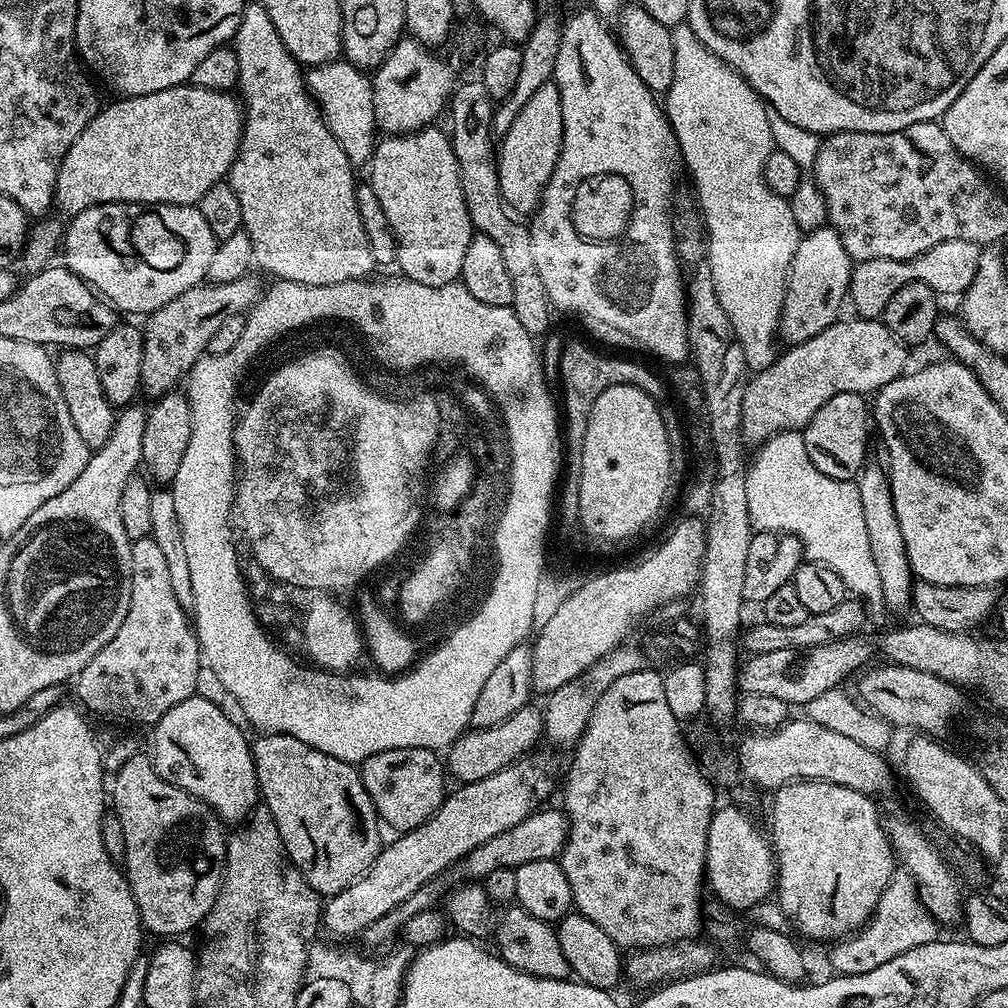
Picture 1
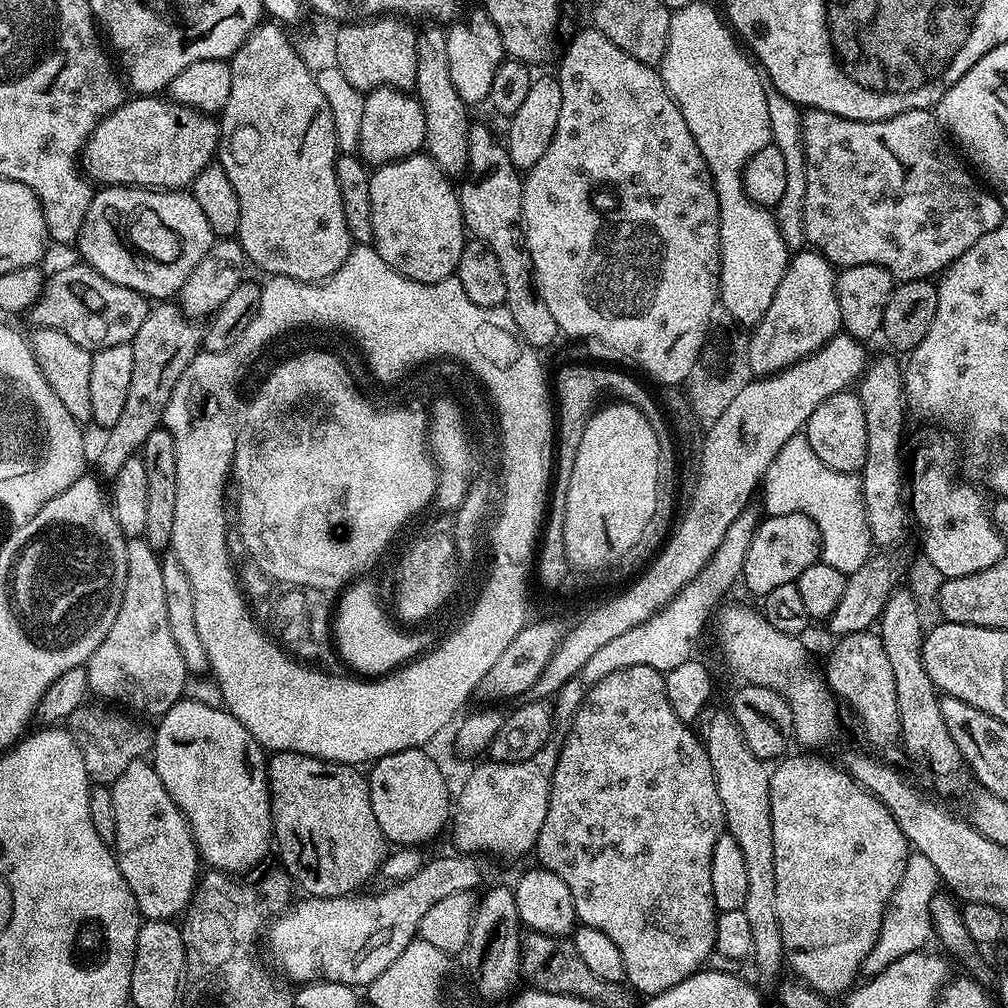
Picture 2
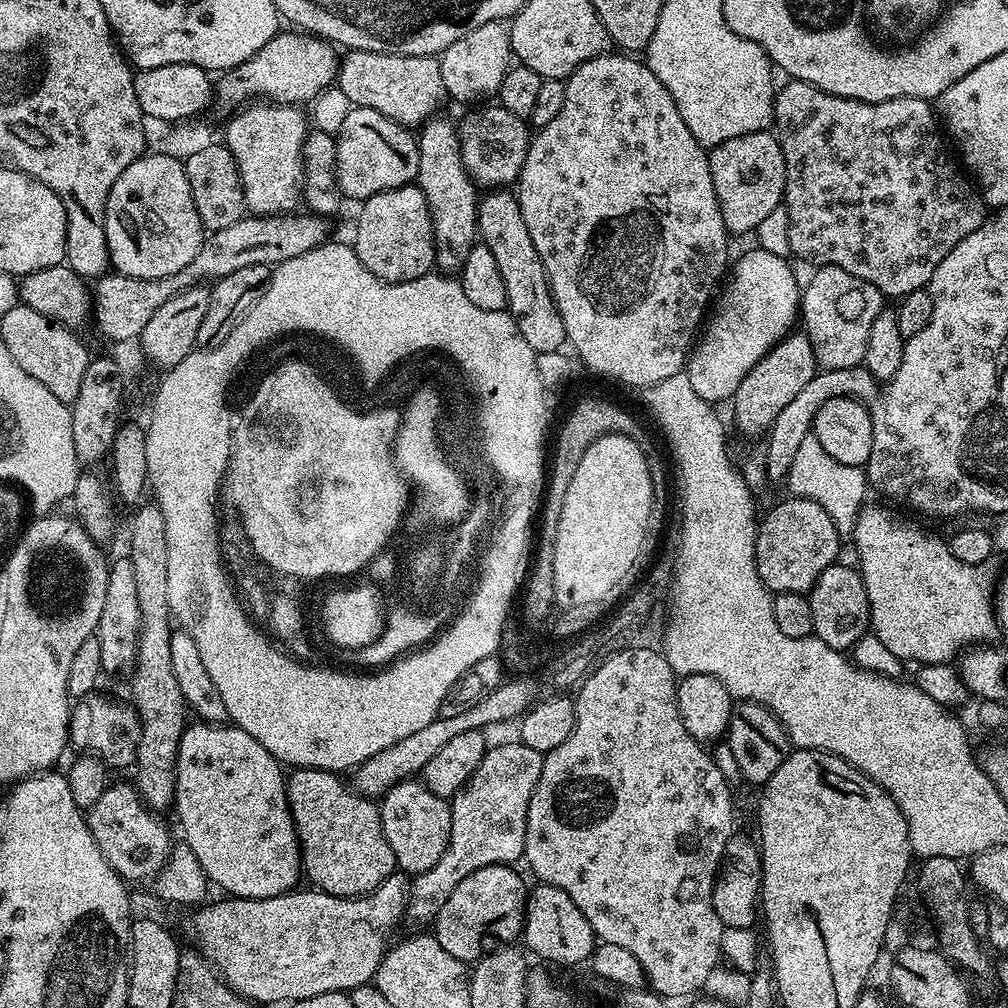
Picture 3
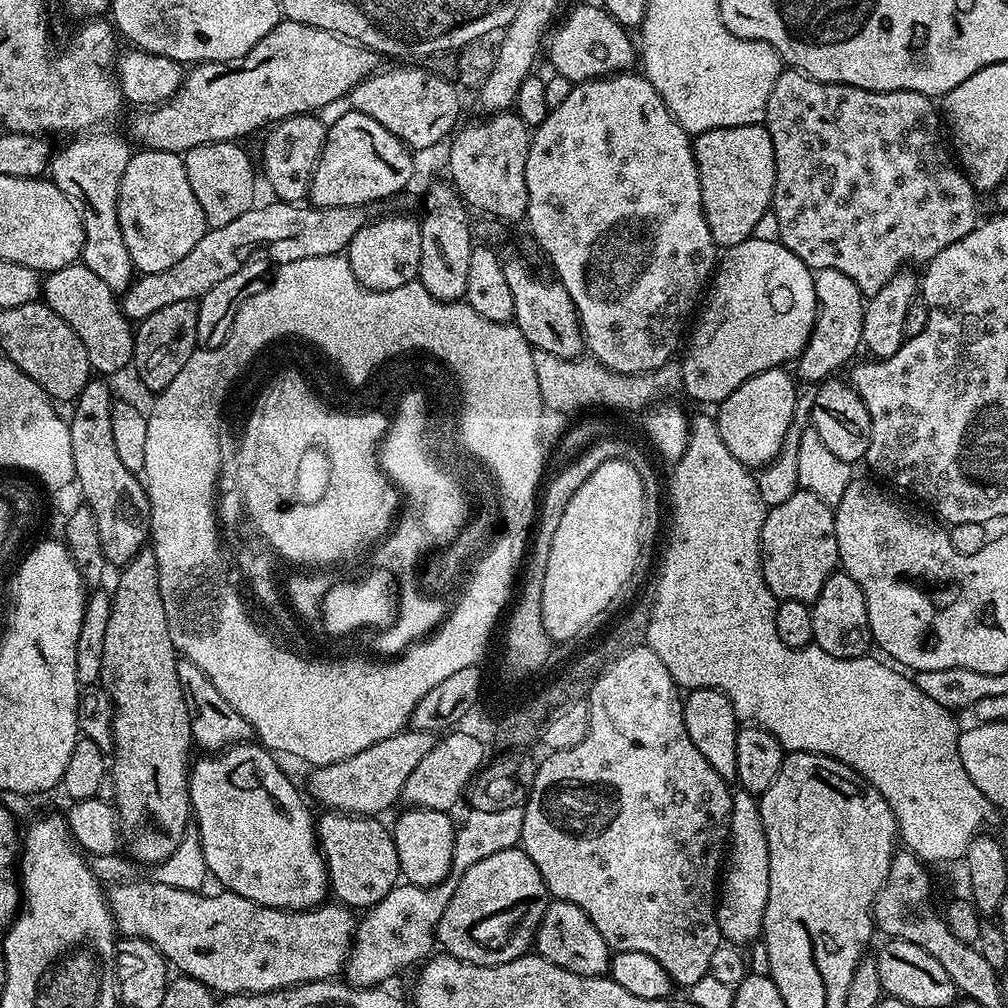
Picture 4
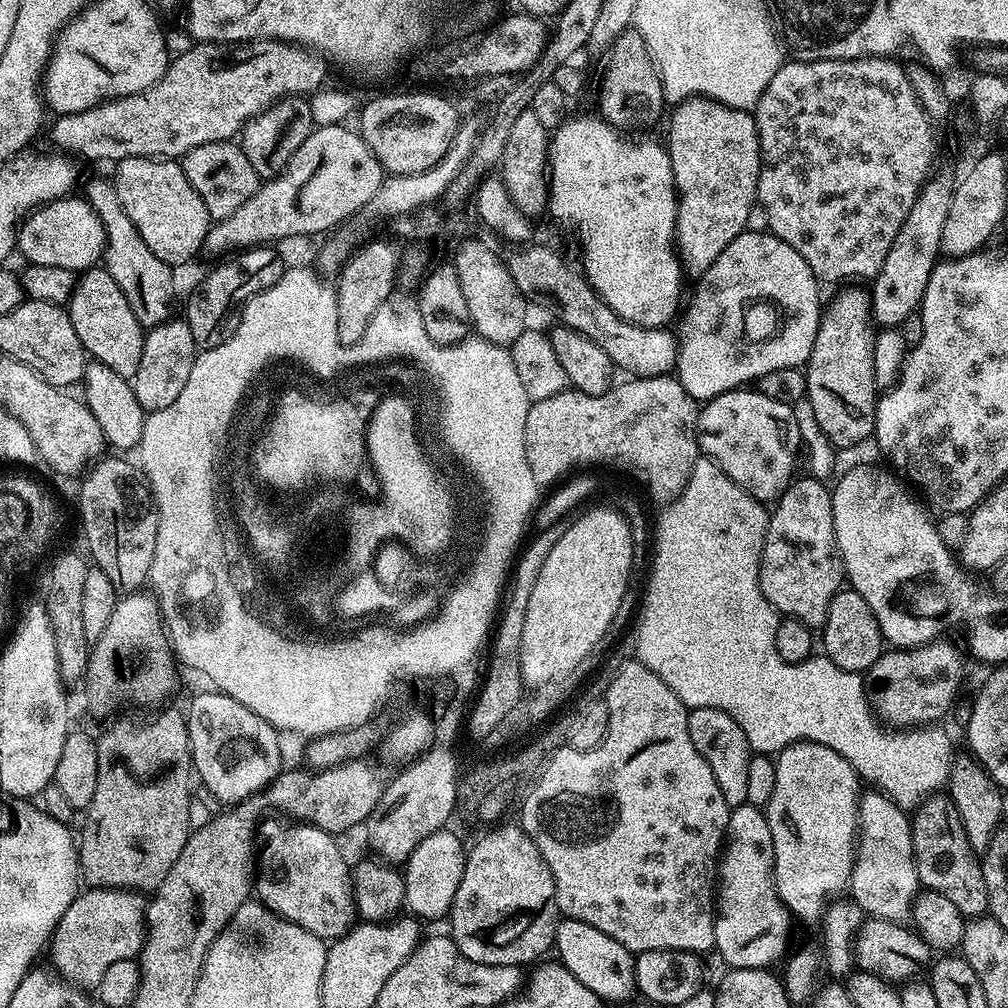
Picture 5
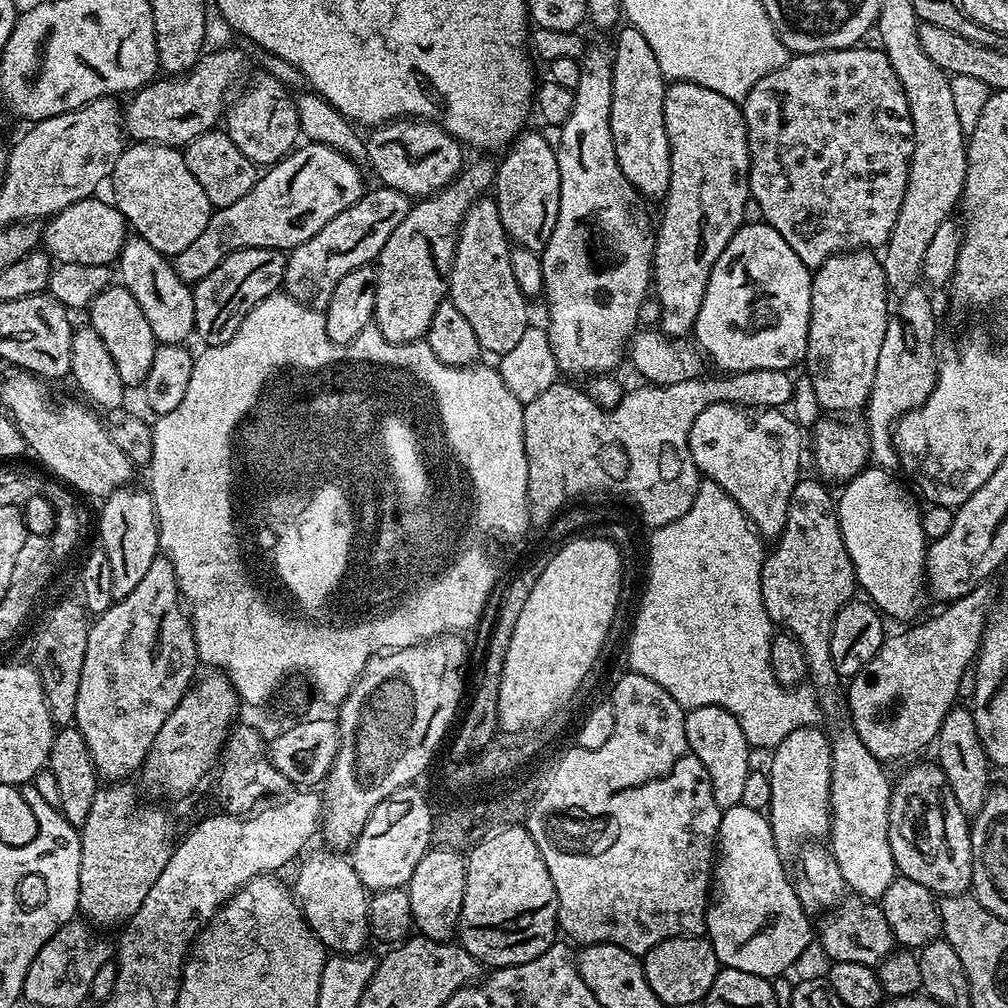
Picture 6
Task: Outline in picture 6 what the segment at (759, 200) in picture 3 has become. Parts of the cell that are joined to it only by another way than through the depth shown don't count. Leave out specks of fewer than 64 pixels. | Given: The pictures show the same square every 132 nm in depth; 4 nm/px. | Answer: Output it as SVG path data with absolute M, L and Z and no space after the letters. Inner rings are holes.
M685 80L669 83L664 90L664 117L666 138L670 142L670 186L662 201L664 213L660 216L660 229L654 232L652 279L654 300L660 305L659 331L666 336L684 338L696 327L698 310L702 310L702 298L714 262L718 262L722 250L726 250L726 242L734 238L744 223L746 202L750 199L750 150L743 107L718 94L718 90L706 90L706 86Z

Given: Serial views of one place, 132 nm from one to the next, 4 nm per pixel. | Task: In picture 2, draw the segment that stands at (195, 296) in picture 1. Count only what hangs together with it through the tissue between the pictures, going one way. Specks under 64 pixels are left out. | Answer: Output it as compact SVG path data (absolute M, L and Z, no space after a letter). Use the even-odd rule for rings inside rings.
M160 302L149 307L146 322L138 326L138 334L130 341L134 350L134 371L130 377L130 391L126 393L126 402L122 415L114 426L107 429L104 445L96 456L95 471L105 478L111 478L122 470L126 458L137 455L143 449L146 438L161 427L166 402L170 402L170 394L174 386L178 386L178 378L190 366L197 352L202 348L202 336L197 325L192 323L172 302Z

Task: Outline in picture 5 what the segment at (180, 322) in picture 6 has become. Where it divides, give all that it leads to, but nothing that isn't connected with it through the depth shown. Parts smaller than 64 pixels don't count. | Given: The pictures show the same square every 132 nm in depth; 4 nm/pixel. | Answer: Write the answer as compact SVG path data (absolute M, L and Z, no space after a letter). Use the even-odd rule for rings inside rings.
M111 179L92 180L85 186L84 192L88 204L98 214L104 227L103 267L108 269L110 278L118 282L122 294L126 294L126 302L130 302L130 310L134 310L138 322L145 329L150 329L169 319L173 315L172 299L176 296L173 265L162 262L162 258L158 258L158 254L142 242L142 234L138 234L134 222L130 222L130 214L126 214L126 206L122 206L122 198L118 198L118 190Z

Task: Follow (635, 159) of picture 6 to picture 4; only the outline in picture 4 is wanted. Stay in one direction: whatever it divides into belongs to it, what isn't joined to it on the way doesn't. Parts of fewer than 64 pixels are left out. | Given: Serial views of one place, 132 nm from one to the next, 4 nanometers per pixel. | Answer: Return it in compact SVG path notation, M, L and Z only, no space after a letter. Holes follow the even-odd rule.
M580 4L562 20L551 29L546 40L546 56L548 52L555 75L573 82L594 80L627 72L632 63L637 63L638 48L633 37L632 40L628 37L631 36L629 29L622 27L603 6Z

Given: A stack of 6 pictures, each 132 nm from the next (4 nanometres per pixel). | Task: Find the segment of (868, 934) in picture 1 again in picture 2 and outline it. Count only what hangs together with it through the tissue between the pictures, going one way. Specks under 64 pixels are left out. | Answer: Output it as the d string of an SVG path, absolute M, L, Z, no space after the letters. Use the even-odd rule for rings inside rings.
M911 851L908 855L906 868L902 878L895 888L891 902L884 913L882 930L874 950L864 959L863 973L867 977L874 977L884 972L894 962L905 957L906 954L921 951L925 942L932 936L932 924L930 918L930 900L937 893L940 879L931 861L921 852Z

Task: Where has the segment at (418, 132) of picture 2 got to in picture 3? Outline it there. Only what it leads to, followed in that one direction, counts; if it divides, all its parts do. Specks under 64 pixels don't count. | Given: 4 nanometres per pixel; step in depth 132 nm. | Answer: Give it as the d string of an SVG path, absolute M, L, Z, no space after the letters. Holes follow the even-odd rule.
M354 106L336 136L336 182L347 199L369 200L387 188L413 183L418 174L419 153L417 137L404 125L378 114L378 110Z

